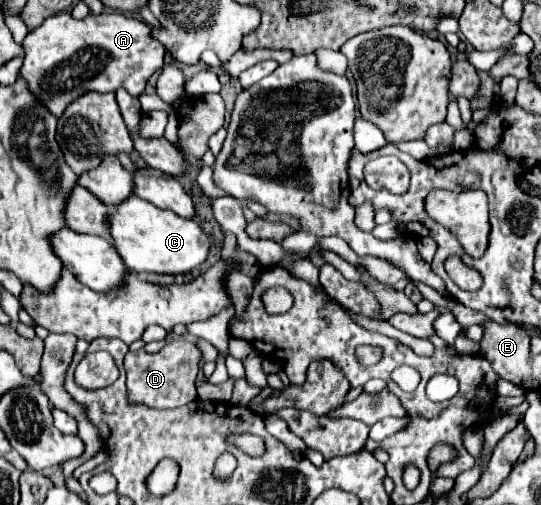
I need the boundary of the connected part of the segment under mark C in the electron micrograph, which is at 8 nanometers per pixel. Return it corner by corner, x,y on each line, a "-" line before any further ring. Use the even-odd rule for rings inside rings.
127,197
121,205
111,207
107,215
107,227
113,239
113,247
121,253
129,271
135,273
187,273
201,265
209,253
209,237
191,219
181,219
171,211
163,211
139,197

